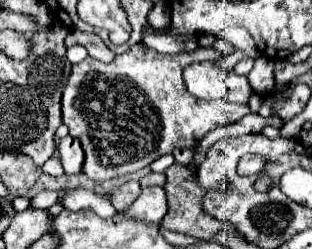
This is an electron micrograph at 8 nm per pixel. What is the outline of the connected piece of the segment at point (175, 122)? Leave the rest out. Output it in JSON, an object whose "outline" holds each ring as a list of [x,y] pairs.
{"outline":[[[145,44],[131,46],[125,54],[115,56],[113,62],[105,64],[93,58],[85,58],[79,64],[73,64],[69,82],[63,90],[61,110],[63,110],[63,124],[69,128],[69,134],[81,140],[85,152],[83,172],[91,180],[109,180],[121,174],[135,172],[139,168],[149,166],[153,160],[161,158],[163,154],[173,152],[175,148],[193,148],[197,146],[203,136],[217,126],[227,126],[249,114],[247,104],[231,104],[225,100],[199,100],[189,94],[181,72],[183,66],[197,62],[197,60],[211,60],[221,58],[215,48],[197,48],[193,52],[179,52],[173,56],[159,54]]]}

